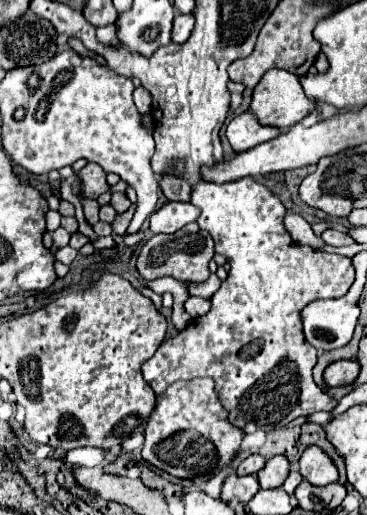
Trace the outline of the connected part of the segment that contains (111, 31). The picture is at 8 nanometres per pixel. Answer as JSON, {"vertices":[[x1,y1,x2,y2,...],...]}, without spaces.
{"vertices":[[108,24,104,28,98,28,96,34,98,34,98,40,100,42,104,42,104,44,118,44,120,46,120,42,116,38,116,26,114,24]]}

